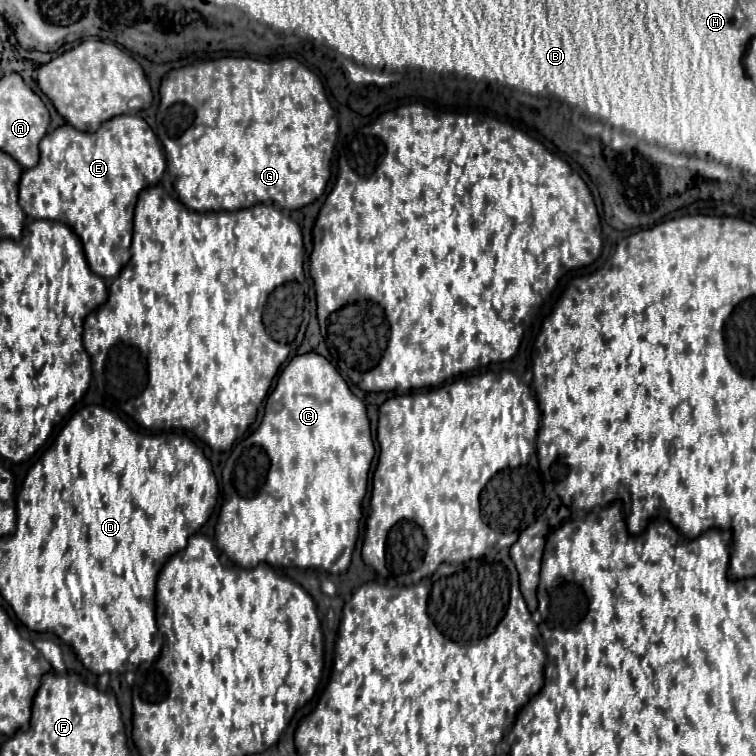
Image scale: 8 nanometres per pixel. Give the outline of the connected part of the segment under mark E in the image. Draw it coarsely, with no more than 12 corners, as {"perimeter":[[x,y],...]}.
{"perimeter":[[138,115],[64,125],[20,207],[68,225],[90,269],[132,257],[136,199],[166,157]]}

